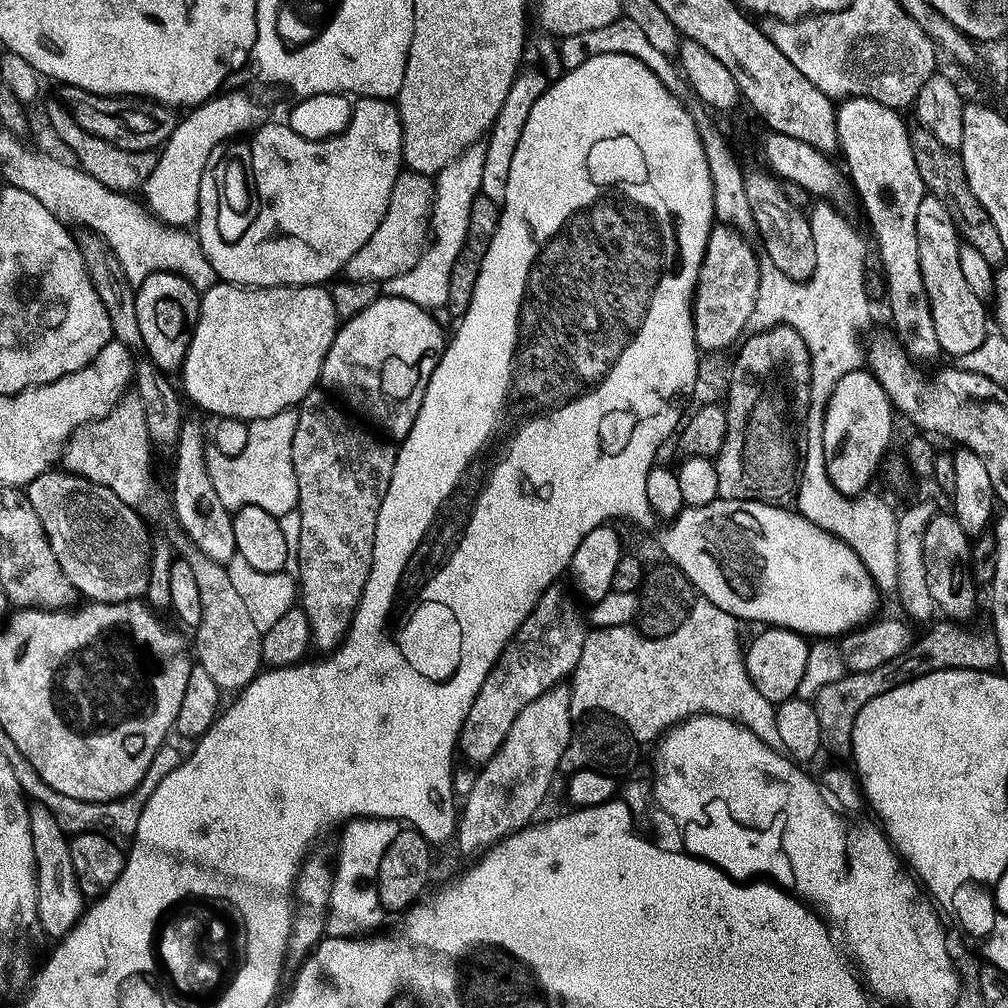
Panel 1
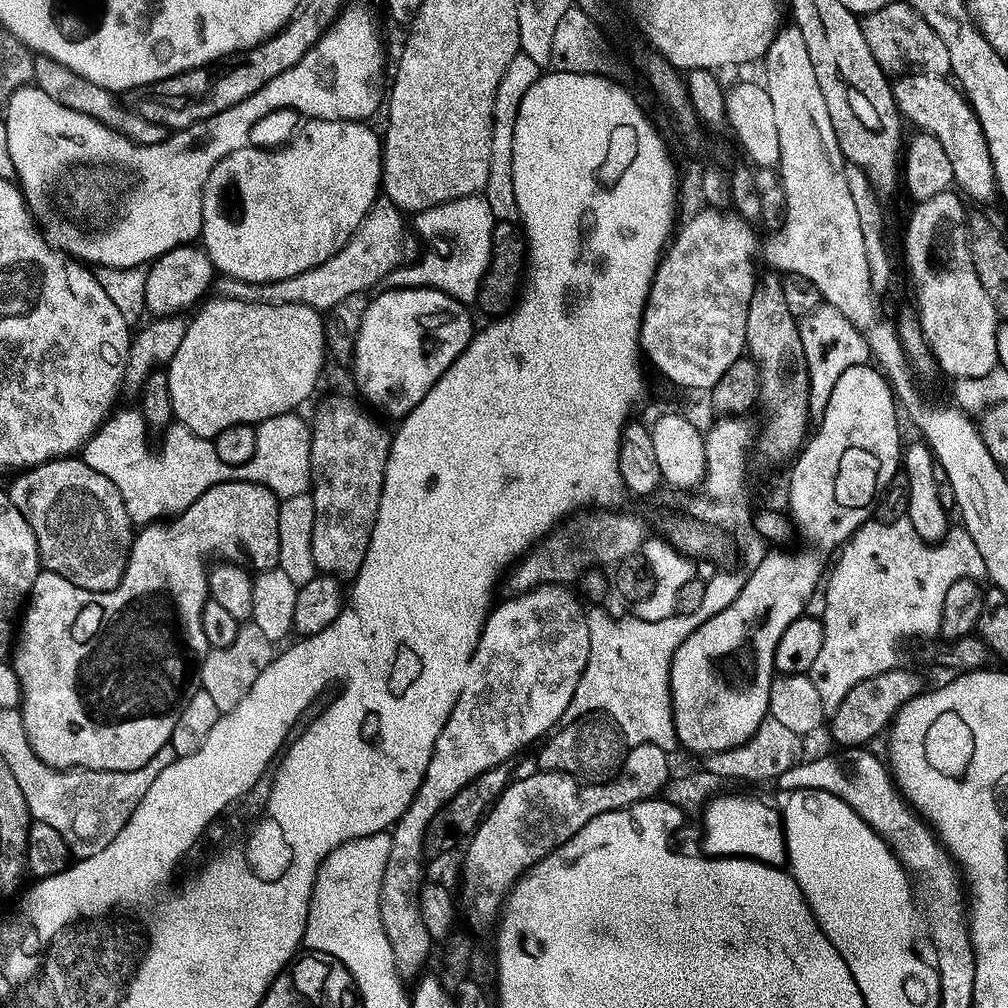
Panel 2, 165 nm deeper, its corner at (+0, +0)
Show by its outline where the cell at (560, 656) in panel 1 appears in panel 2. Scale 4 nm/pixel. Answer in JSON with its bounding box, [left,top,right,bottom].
[380,584,590,982]

